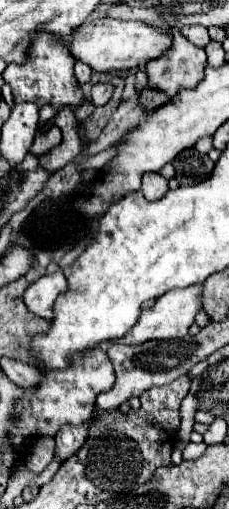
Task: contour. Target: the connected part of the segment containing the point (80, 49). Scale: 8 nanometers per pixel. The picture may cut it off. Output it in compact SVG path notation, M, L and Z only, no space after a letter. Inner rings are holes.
M99 18L93 24L87 22L73 34L71 54L91 66L97 72L117 72L117 70L133 70L145 66L149 60L161 58L171 48L171 32L157 30L151 24L137 20L115 20L115 18Z

